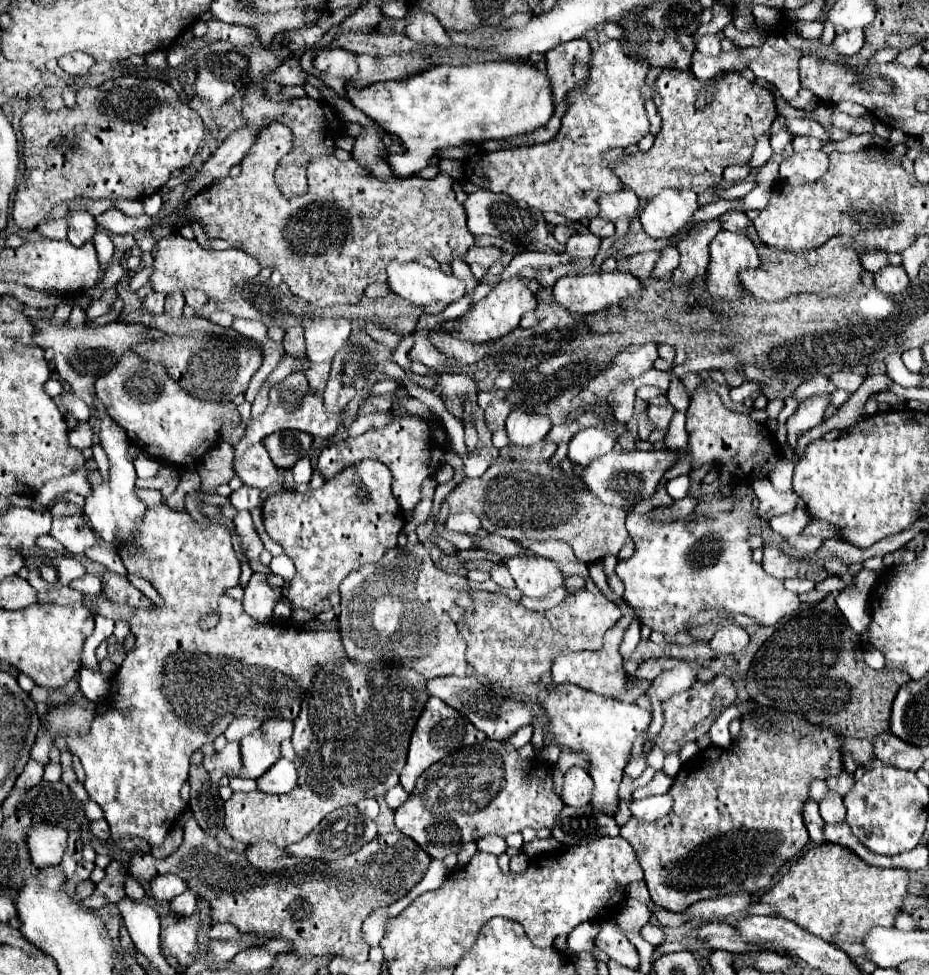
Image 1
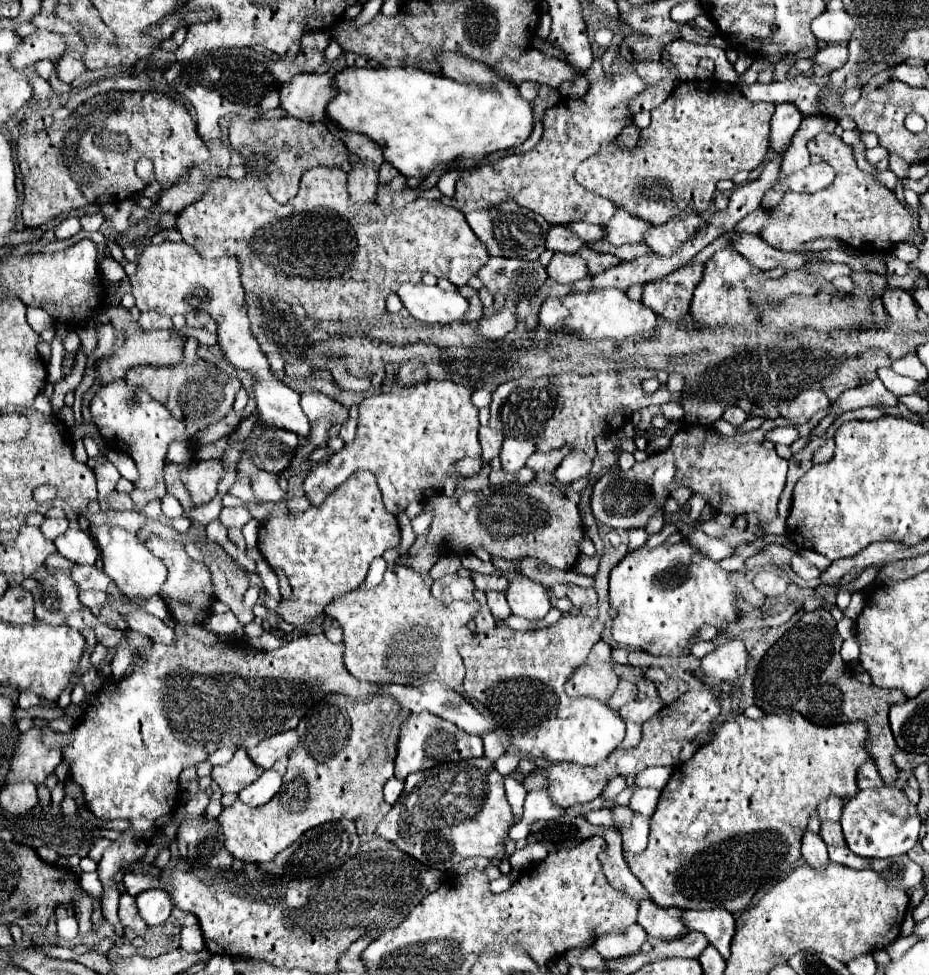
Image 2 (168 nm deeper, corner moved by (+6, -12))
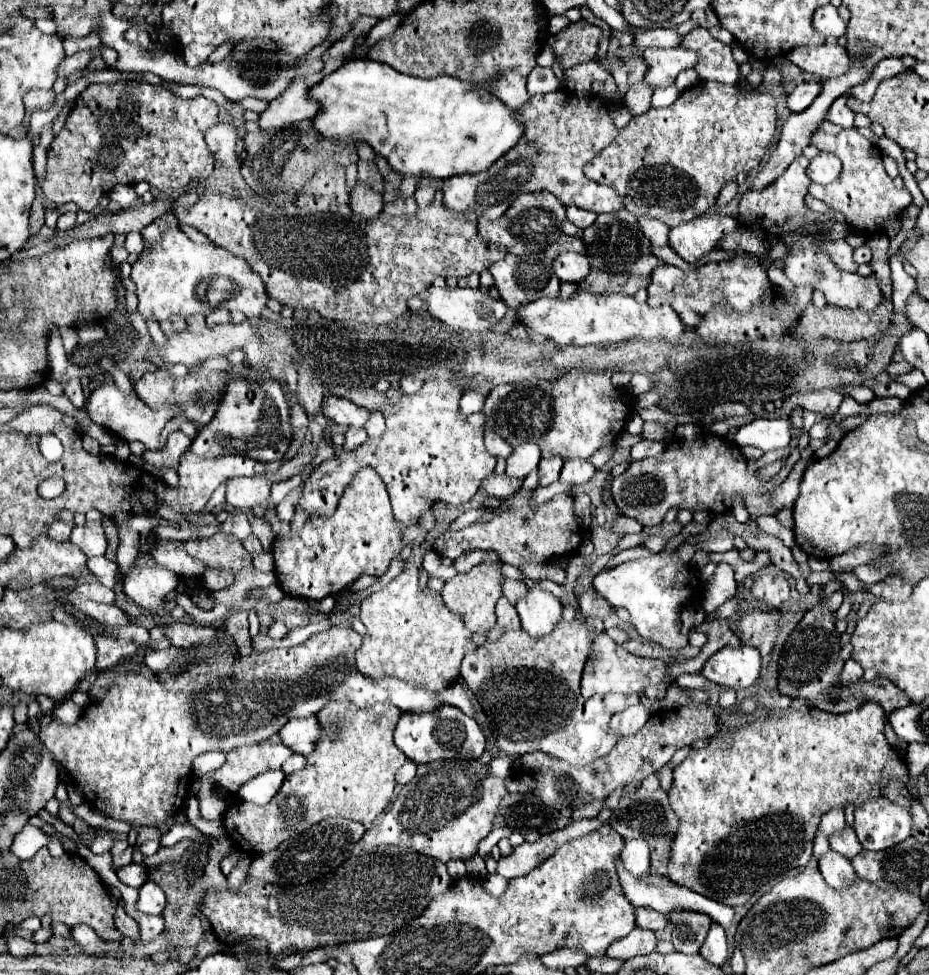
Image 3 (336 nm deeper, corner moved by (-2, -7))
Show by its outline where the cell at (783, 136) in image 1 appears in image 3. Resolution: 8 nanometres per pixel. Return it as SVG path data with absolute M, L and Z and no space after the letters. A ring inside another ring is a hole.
M803 82L803 84L797 84L793 88L793 92L787 96L787 108L789 112L797 114L797 112L803 112L805 108L811 106L811 102L817 98L821 90L821 84L819 82Z

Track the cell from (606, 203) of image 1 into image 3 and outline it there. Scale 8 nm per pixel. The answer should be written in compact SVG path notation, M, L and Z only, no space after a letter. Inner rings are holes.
M637 218L637 220L639 220L641 232L651 240L653 246L665 246L667 244L669 226L665 226L659 220L653 220L653 218Z

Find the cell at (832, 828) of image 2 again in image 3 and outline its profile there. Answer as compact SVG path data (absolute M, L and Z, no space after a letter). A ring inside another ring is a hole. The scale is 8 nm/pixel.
M845 826L839 834L833 834L833 836L829 838L829 844L831 844L831 848L833 848L835 852L843 854L845 858L853 858L853 856L859 854L861 848L863 848L863 846L859 844L857 834L855 834L855 830L853 830L851 826Z

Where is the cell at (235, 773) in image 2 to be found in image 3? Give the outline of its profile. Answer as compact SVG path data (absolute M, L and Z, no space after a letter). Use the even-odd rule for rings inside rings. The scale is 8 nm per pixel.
M275 734L273 738L251 744L251 746L241 746L235 748L227 754L227 760L221 768L217 768L211 778L215 780L217 786L225 788L229 794L235 794L245 782L251 778L267 772L267 770L279 770L281 764L291 756L293 752L279 742L279 736Z

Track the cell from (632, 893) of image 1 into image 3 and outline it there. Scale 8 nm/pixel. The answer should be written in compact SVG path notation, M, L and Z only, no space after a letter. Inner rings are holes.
M637 908L635 916L637 916L637 926L647 928L647 930L663 930L669 924L667 914L661 914L651 908Z

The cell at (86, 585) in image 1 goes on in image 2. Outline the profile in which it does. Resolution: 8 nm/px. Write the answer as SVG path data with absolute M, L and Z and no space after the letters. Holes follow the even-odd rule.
M81 591L79 599L85 607L89 607L91 611L97 611L107 601L107 593L103 593L103 591Z

